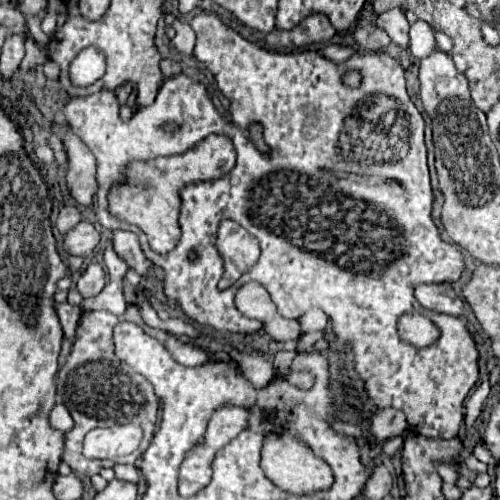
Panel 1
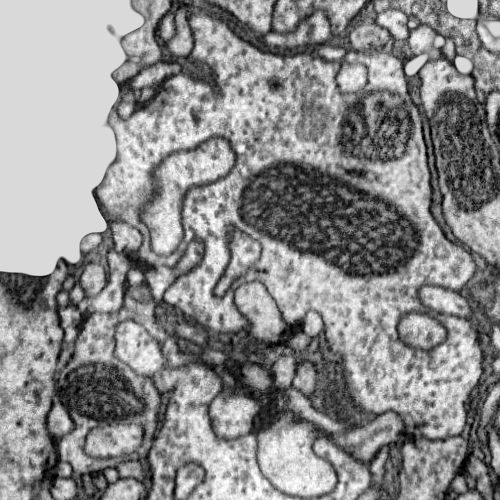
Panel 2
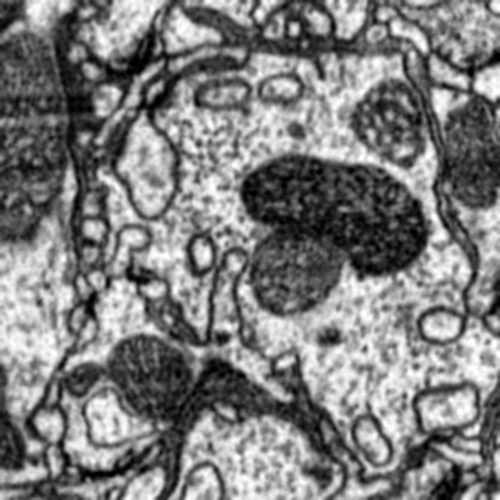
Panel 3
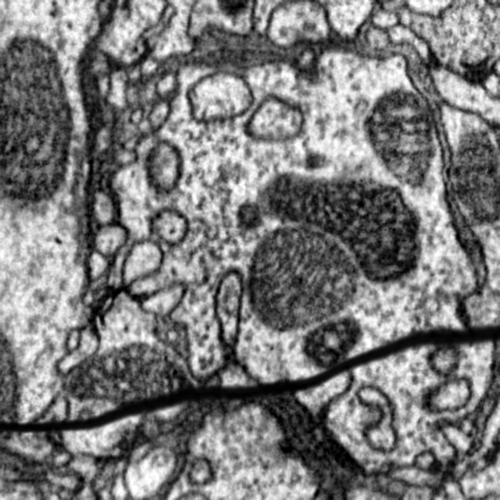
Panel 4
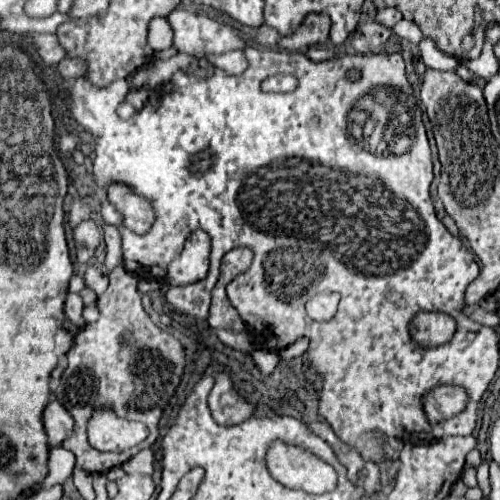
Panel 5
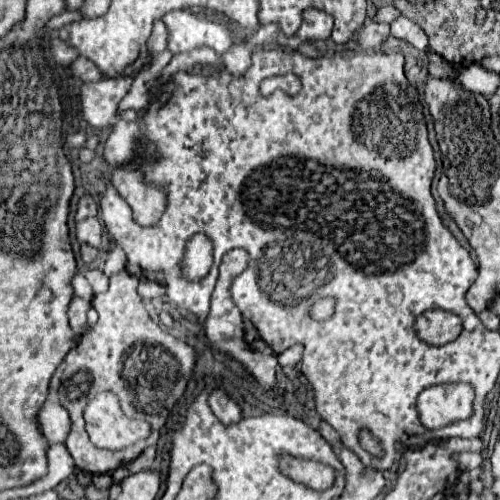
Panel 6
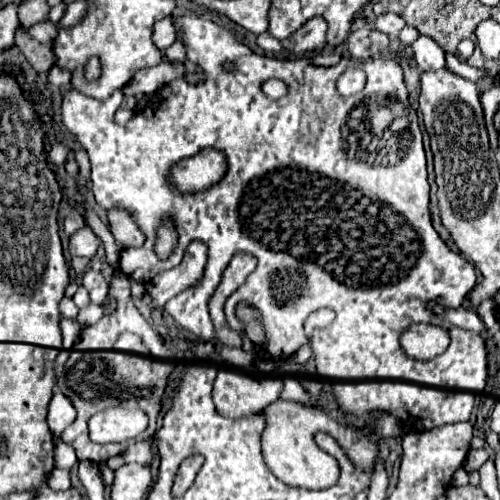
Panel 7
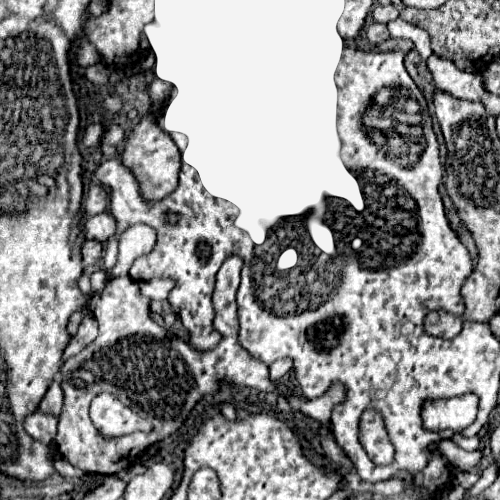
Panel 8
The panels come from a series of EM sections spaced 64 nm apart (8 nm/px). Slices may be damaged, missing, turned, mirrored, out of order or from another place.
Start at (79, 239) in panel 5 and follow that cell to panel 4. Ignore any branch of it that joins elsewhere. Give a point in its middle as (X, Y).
(108, 240)

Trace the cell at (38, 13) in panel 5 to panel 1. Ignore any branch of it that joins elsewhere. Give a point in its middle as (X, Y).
(30, 3)

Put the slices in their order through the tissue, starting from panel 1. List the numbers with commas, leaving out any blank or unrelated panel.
1, 2, 7, 5, 6, 3, 8, 4

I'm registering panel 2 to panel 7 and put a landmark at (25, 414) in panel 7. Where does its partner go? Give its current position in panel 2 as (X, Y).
(23, 424)

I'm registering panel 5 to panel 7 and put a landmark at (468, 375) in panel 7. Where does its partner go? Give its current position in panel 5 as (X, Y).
(470, 363)

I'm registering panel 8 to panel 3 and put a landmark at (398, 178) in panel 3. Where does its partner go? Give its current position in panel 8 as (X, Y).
(398, 178)

